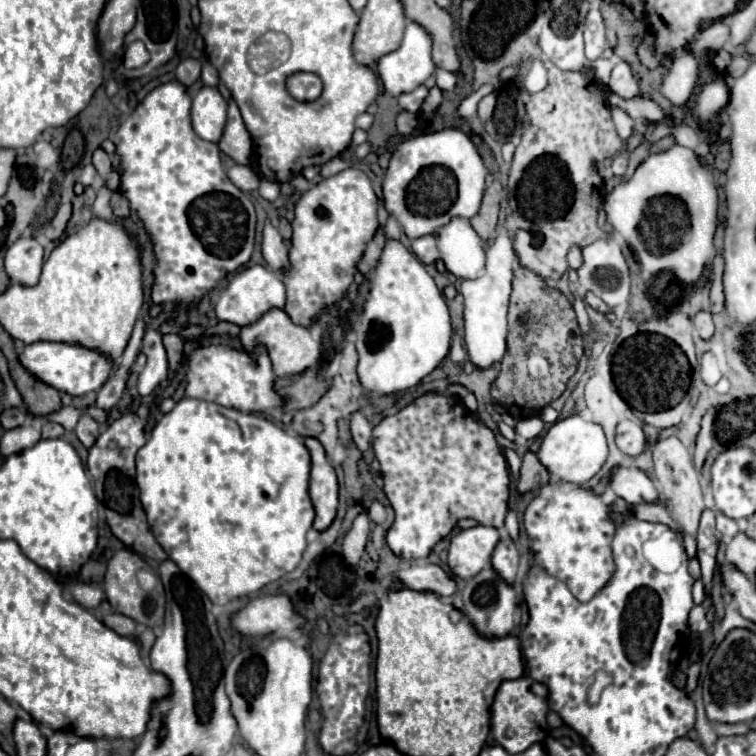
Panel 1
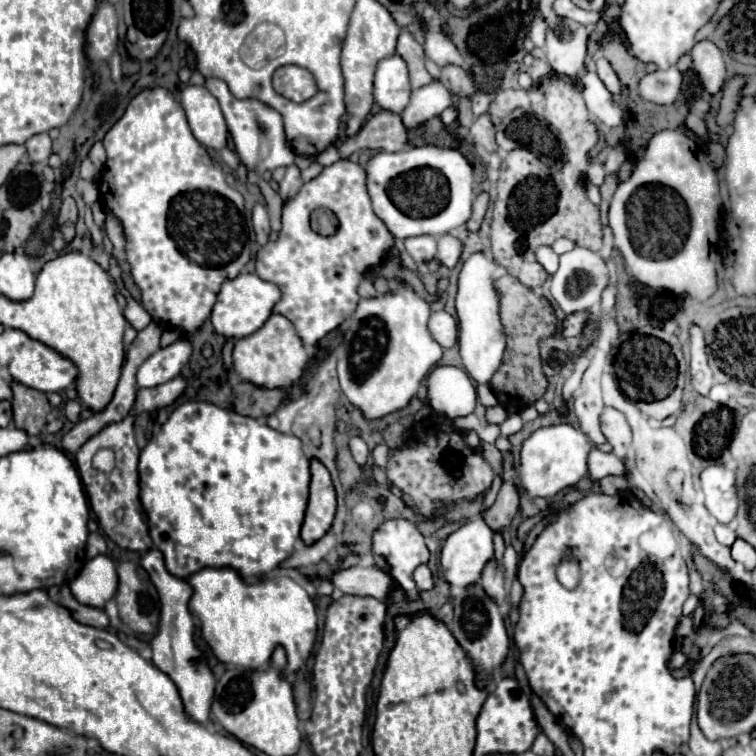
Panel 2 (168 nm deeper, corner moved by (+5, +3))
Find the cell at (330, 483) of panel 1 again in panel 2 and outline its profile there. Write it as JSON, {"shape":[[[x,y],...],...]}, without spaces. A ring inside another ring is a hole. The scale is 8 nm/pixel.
{"shape":[[[312,458],[310,470],[312,470],[310,500],[308,500],[306,518],[304,518],[302,536],[300,536],[304,544],[318,542],[330,530],[336,514],[336,492],[326,466],[316,458]]]}

